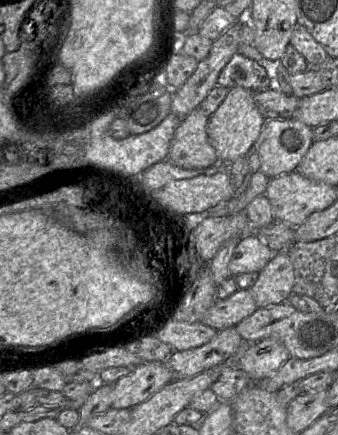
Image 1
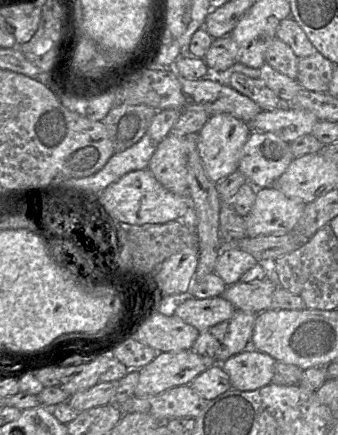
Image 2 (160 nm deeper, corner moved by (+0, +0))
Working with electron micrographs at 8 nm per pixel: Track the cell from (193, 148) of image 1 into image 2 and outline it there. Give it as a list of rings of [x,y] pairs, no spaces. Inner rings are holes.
[[[169,133],[162,139],[150,159],[148,169],[167,190],[187,196],[185,136],[179,137]]]

